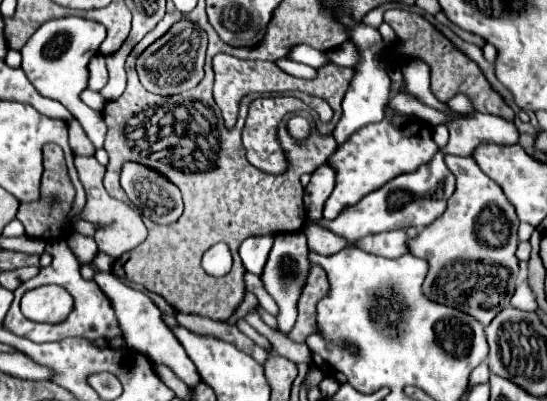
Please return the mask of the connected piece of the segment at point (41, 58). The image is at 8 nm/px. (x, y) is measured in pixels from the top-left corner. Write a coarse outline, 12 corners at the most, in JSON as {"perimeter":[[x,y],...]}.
{"perimeter":[[82,17],[44,23],[20,49],[44,97],[82,123],[96,149],[102,113],[82,103],[88,63],[106,37]]}

